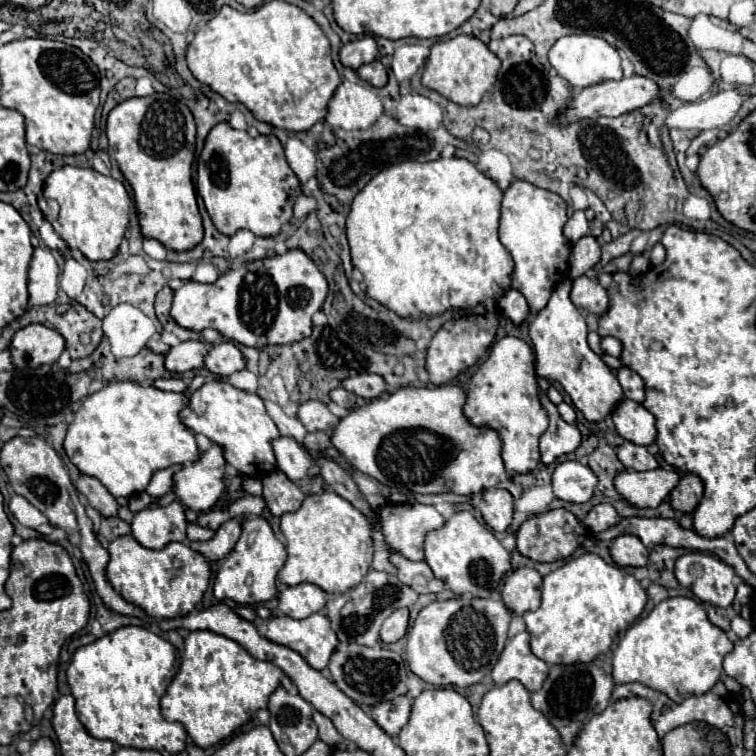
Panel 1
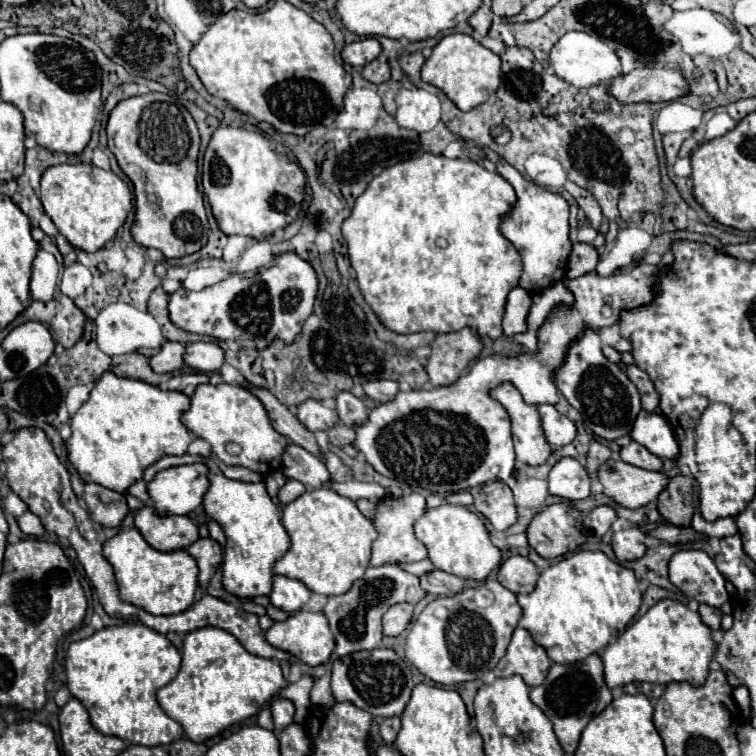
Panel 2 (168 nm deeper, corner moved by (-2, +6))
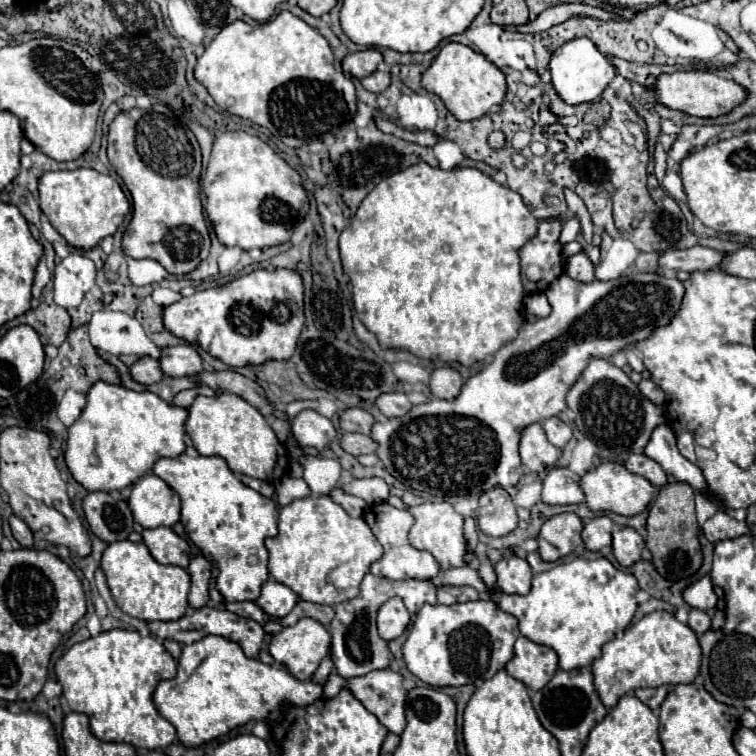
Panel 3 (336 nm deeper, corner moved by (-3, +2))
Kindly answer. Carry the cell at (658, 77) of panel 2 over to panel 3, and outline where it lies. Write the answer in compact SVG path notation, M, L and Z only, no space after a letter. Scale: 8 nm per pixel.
M700 70L674 72L674 74L660 76L660 80L656 80L654 94L660 104L674 108L674 110L682 110L698 118L718 118L722 114L732 112L738 104L742 104L748 98L748 92L740 84L736 84L732 78L728 78L726 74L700 72Z

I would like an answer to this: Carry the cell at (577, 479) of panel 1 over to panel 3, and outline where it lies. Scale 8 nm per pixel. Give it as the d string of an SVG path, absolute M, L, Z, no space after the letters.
M552 468L542 480L542 502L546 504L578 504L584 502L580 476L568 468Z

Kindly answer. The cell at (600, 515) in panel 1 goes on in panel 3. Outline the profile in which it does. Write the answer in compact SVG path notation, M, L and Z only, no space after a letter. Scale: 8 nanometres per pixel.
M606 516L590 520L582 530L582 540L588 550L602 550L612 544L612 526L614 522Z

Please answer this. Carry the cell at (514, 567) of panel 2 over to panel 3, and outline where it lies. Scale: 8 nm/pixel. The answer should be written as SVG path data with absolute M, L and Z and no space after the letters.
M512 556L508 560L500 560L496 566L498 586L504 594L528 594L532 582L532 568L524 558Z

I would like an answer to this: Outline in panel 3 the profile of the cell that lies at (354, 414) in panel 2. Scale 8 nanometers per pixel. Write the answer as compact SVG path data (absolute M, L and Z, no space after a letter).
M350 408L340 414L340 428L344 432L370 434L372 426L374 426L374 416L362 408Z

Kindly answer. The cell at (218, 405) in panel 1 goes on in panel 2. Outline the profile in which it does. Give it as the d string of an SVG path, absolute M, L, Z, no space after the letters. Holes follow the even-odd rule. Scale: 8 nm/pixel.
M225 382L217 386L201 384L197 386L191 398L191 406L187 412L183 412L181 420L195 436L207 440L213 448L213 454L217 454L225 464L245 466L257 474L273 474L281 470L281 454L287 446L287 438L275 432L265 406L247 388ZM227 442L241 444L243 452L239 456L229 456L225 452Z

